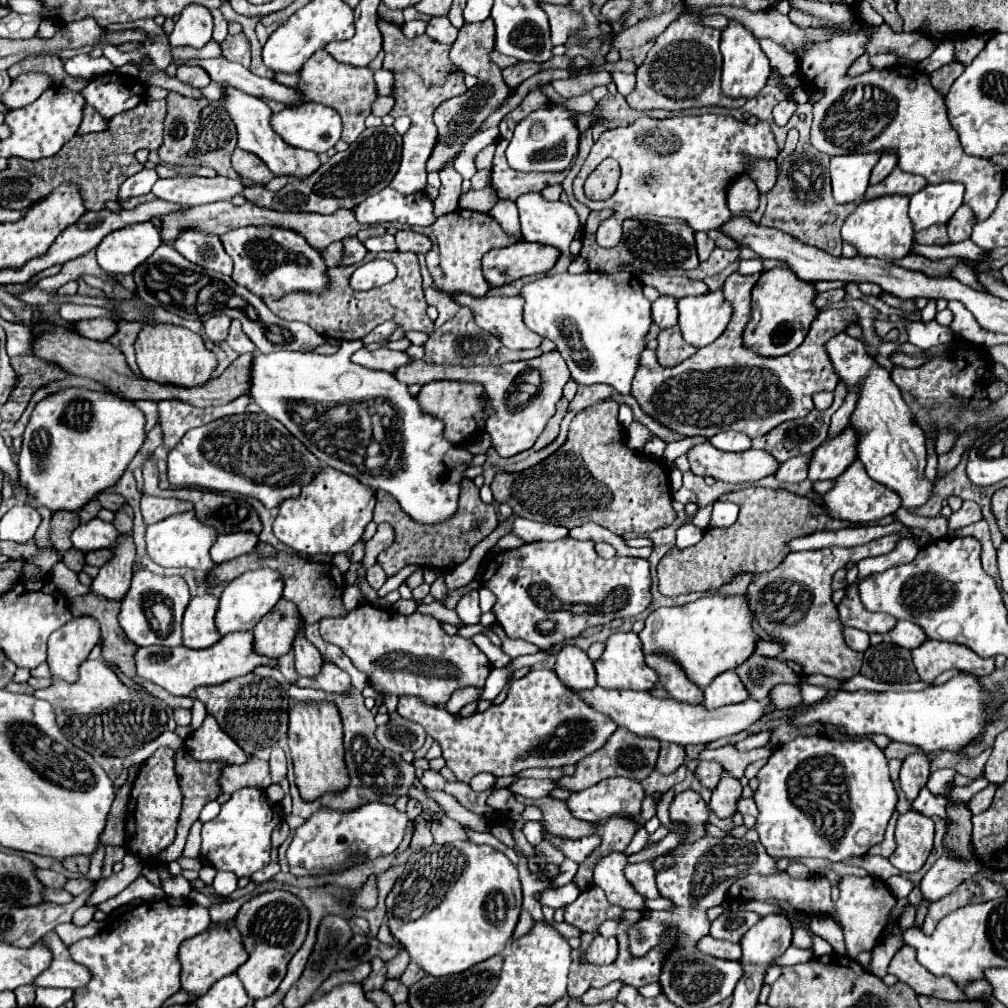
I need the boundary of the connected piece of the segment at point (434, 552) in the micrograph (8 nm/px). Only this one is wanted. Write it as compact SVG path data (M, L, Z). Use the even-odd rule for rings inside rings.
M463 480L463 484L461 484L461 498L459 498L457 514L451 520L447 520L443 524L435 524L435 526L415 524L405 512L399 510L399 504L391 494L379 490L379 492L375 492L375 496L377 496L377 506L375 506L373 522L375 524L389 522L395 530L395 542L387 550L383 550L377 558L377 564L387 572L387 576L397 574L407 564L417 564L417 566L433 568L433 570L441 570L441 572L451 570L451 568L463 564L469 558L471 548L475 544L479 544L481 540L485 540L499 524L495 508L491 504L481 502L479 488L473 484L473 480ZM477 518L483 520L481 528L471 528L471 522Z

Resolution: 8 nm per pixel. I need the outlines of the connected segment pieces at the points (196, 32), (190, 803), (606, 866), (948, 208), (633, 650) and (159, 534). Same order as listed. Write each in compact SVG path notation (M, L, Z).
M189 4L183 8L179 20L175 22L173 32L169 34L169 46L191 46L203 48L211 40L213 18L209 10L201 4Z
M179 752L175 756L177 760L177 776L179 776L179 784L181 784L181 790L183 790L183 802L182 809L179 816L178 826L176 830L176 837L173 840L173 844L169 848L165 848L161 854L159 854L159 860L163 862L173 862L181 856L183 852L183 846L187 842L187 837L189 836L189 830L193 826L193 822L199 818L203 806L211 800L217 800L217 796L221 794L221 788L219 788L219 772L223 772L223 768L227 766L227 762L197 762L193 760L193 756L187 756L187 752Z
M613 852L607 858L603 858L595 866L595 884L605 892L607 900L621 908L633 908L639 912L645 912L643 896L639 896L633 886L627 882L623 870L627 866L627 858L621 852Z
M959 182L927 184L921 192L911 196L909 218L913 220L915 230L923 230L933 224L949 222L961 204L963 184Z
M615 632L607 640L603 656L595 662L597 684L601 688L629 688L629 690L653 690L659 684L659 676L645 664L641 640L635 632Z
M193 510L175 514L171 518L167 518L167 520L161 520L157 524L147 526L145 540L147 540L149 556L161 566L173 566L173 568L185 566L185 568L191 568L191 570L197 570L197 572L205 572L205 574L215 566L211 556L209 556L209 548L217 540L215 528L211 528L207 524L199 524L199 520L195 520L195 512Z

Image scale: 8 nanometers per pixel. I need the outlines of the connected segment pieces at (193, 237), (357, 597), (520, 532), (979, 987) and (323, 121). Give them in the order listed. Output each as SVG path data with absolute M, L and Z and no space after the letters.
M187 230L175 240L173 246L181 256L191 260L193 264L199 264L207 270L223 272L227 276L233 272L233 260L223 250L219 236L209 236L209 234L199 234L195 230Z
M354 584L345 588L345 590L343 591L342 600L345 609L347 611L351 611L362 603L364 597L360 592L359 587L356 584Z
M513 516L509 522L513 522L513 534L523 538L525 542L553 542L567 536L567 528L555 526L555 524L539 524L533 520L517 518Z
M973 980L971 984L967 984L965 994L969 998L981 998L981 996L989 996L991 994L991 986L987 980Z
M303 104L297 108L283 108L281 112L271 116L271 128L293 148L303 148L303 150L313 150L317 154L327 152L333 148L341 136L341 118L339 114L325 104Z

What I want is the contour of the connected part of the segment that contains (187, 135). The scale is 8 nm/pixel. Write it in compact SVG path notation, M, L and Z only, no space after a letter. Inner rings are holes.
M175 92L167 96L169 112L165 118L165 140L159 148L159 158L167 164L175 164L175 160L189 160L189 164L209 166L219 176L241 180L241 176L231 166L231 154L237 148L237 130L221 102L211 102L207 98L191 100L183 98Z

